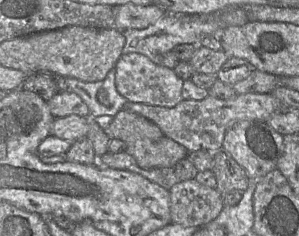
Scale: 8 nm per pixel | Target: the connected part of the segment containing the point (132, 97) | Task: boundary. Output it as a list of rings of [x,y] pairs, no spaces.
[[[140,53],[122,54],[115,65],[115,84],[118,93],[130,103],[172,108],[182,101],[183,80],[173,69],[156,64]]]

